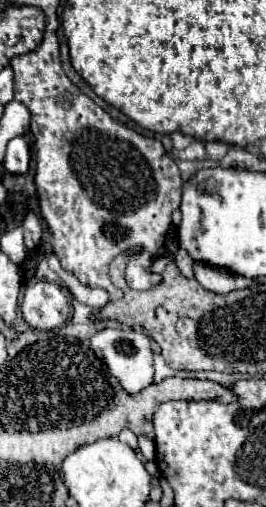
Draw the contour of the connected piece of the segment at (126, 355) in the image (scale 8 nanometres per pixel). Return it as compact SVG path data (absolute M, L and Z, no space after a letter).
M103 328L93 334L91 338L91 350L101 358L111 374L121 382L121 386L129 394L137 394L139 390L147 388L153 382L153 350L151 350L151 338L143 330L133 328Z

